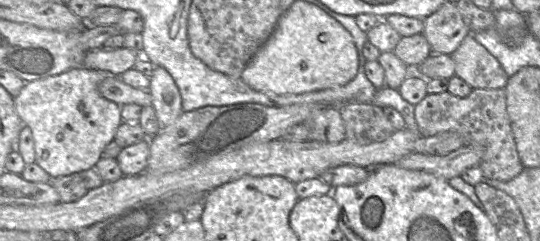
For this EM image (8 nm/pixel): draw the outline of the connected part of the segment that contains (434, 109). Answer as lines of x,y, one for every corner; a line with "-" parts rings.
504,88
473,89
464,98
454,96
447,91
427,94
414,106
414,116
421,137
431,137
444,131
455,131
465,138
466,143
485,146
486,152
478,167
488,179
510,181
524,169
507,112

